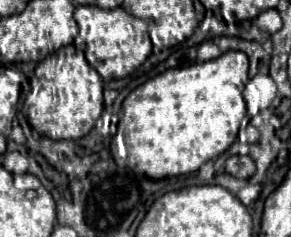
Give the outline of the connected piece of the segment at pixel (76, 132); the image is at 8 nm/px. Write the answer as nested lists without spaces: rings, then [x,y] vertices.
[[[66,45],[40,61],[30,86],[31,94],[26,97],[22,112],[38,133],[50,139],[80,139],[90,133],[96,119],[102,115],[104,82],[74,45]]]

